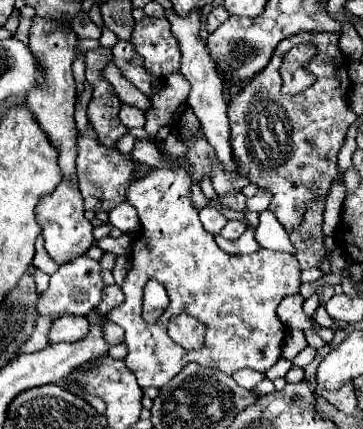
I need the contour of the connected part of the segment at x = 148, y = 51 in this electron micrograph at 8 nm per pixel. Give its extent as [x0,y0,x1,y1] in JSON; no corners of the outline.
[132,16,180,78]

